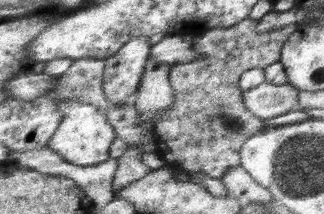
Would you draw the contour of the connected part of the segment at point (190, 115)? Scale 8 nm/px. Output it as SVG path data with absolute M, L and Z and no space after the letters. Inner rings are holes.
M248 17L233 27L206 31L201 34L200 40L193 44L193 50L201 54L201 59L170 65L169 81L175 101L168 109L168 113L161 114L161 118L157 118L155 122L156 153L171 167L184 169L190 174L191 182L199 183L197 176L201 173L221 180L229 169L242 166L240 150L243 149L244 143L268 127L265 125L265 120L255 117L245 108L240 78L244 71L256 67L265 68L279 62L285 43L295 31L300 29L302 24L293 23L279 27L277 30L267 30L267 32L257 32L257 25L259 25L259 20L252 20Z

